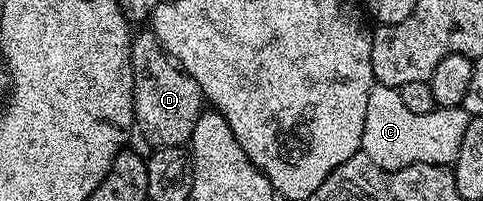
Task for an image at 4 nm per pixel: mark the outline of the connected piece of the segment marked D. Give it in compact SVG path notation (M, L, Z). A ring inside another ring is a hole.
M142 29L130 39L130 59L134 73L134 124L137 133L142 133L154 148L185 147L192 136L192 128L196 128L196 120L204 109L202 89L167 54L156 40L154 31Z

